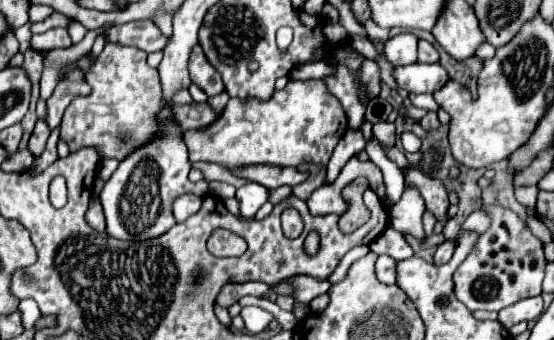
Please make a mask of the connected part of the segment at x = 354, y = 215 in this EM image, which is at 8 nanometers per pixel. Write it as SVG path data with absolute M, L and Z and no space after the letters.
M356 202L356 204L348 204L348 212L344 214L344 216L340 216L340 220L338 220L338 226L340 226L340 230L344 230L344 232L350 232L350 230L356 230L356 228L360 228L366 220L370 218L370 212L366 210L366 206L364 206L364 202Z

